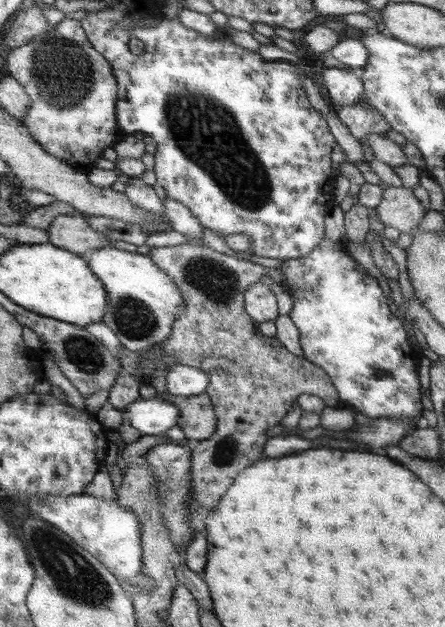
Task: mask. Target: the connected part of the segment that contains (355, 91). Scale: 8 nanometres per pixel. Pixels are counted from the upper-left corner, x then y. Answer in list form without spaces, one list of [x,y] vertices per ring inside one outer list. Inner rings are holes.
[[[323,68],[323,85],[327,88],[331,101],[341,106],[358,105],[364,94],[361,70],[339,70],[339,68]]]

